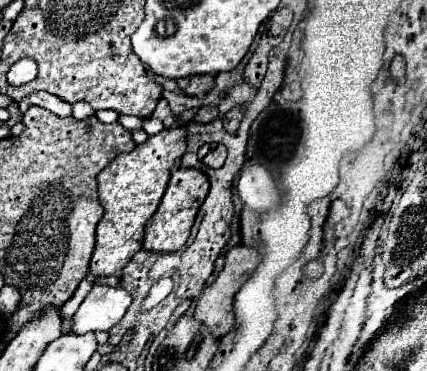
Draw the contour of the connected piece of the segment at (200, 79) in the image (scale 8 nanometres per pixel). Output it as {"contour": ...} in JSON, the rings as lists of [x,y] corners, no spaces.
{"contour":[[[202,74],[202,76],[180,78],[178,86],[190,96],[200,96],[200,94],[206,94],[208,90],[214,88],[214,76],[212,74]]]}

